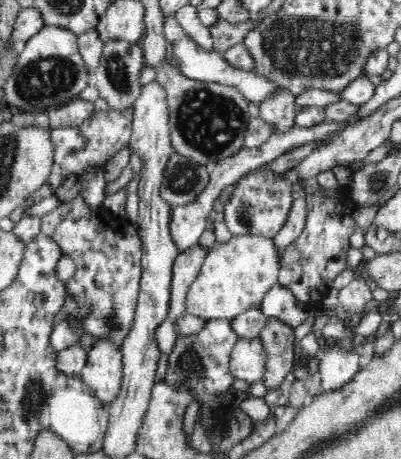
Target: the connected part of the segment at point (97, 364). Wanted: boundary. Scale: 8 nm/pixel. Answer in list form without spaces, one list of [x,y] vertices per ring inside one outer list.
[[[96,340],[78,377],[102,403],[116,400],[123,379],[121,349],[109,340]]]

